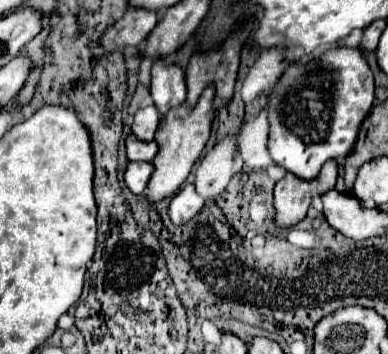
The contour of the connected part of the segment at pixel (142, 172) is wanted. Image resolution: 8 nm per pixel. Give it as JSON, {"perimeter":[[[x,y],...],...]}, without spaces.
{"perimeter":[[[127,163],[127,169],[125,169],[125,185],[129,187],[131,193],[135,195],[141,195],[149,183],[149,175],[153,173],[153,165],[151,163]]]}

